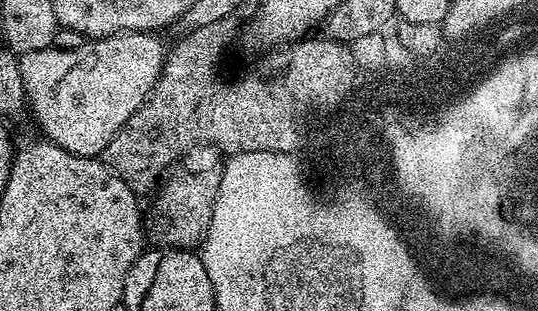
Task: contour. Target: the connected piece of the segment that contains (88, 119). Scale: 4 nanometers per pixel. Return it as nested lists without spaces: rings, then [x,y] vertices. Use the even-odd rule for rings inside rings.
[[[115,33],[112,37],[98,37],[95,39],[85,40],[82,47],[77,49],[43,49],[42,51],[30,51],[20,57],[20,70],[24,80],[24,92],[26,94],[27,104],[30,106],[30,113],[36,116],[36,121],[40,124],[40,129],[45,138],[54,142],[58,147],[70,151],[74,155],[83,157],[99,158],[104,152],[104,148],[114,139],[114,135],[124,124],[132,118],[134,111],[138,111],[144,106],[144,102],[152,96],[152,90],[155,89],[157,81],[160,80],[160,72],[164,69],[166,60],[166,45],[159,41],[159,36],[152,33]]]

